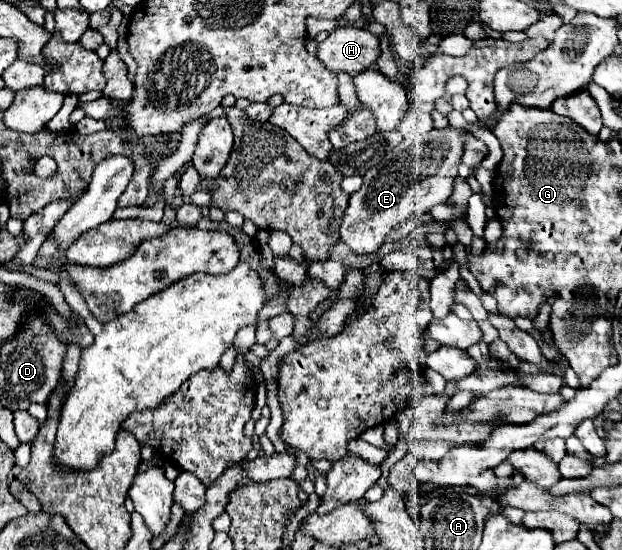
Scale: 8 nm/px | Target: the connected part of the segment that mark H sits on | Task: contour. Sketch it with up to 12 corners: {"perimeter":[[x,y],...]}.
{"perimeter":[[336,27],[318,45],[330,71],[360,73],[380,57],[368,29]]}

